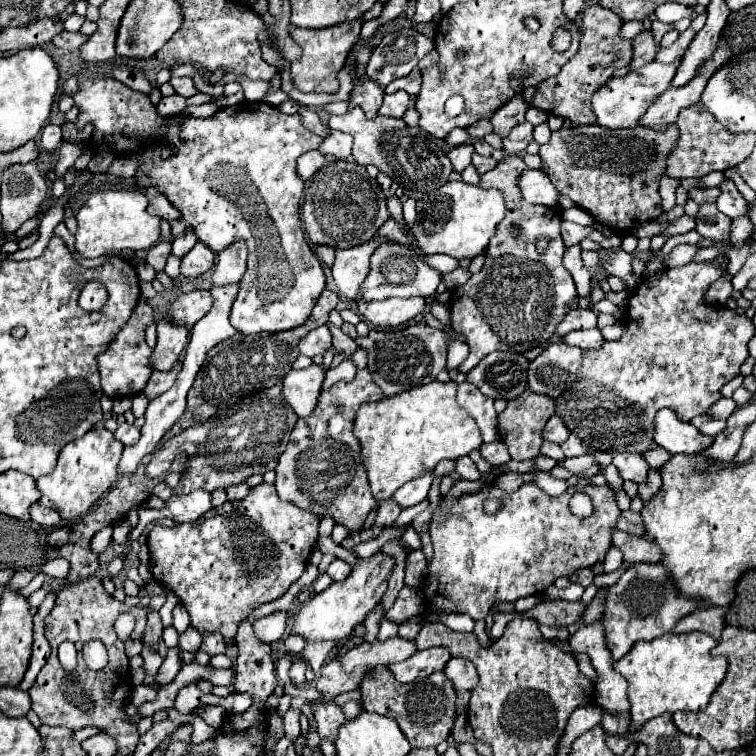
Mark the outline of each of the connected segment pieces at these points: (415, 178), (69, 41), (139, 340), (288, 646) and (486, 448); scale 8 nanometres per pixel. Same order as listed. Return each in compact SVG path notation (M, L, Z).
M351 109L341 117L333 115L329 127L353 135L353 159L359 165L375 165L381 173L389 175L395 183L399 183L407 197L421 199L449 181L453 165L447 153L451 151L451 145L443 139L435 139L419 127L411 129L401 119L393 117L367 119L361 109Z
M63 31L59 33L55 39L53 39L53 45L59 47L59 49L65 49L65 51L77 51L81 49L81 45L87 41L87 37L83 33L69 33L69 31Z
M141 299L129 319L129 323L121 329L121 333L117 335L117 339L109 345L109 349L105 353L101 353L101 357L97 357L99 361L99 373L101 373L101 387L103 391L111 397L133 397L137 393L143 391L143 387L147 385L149 377L151 377L151 369L149 369L149 355L151 349L145 343L145 329L153 323L153 309Z
M291 633L287 639L285 639L285 651L287 653L301 653L307 645L307 639L303 635L295 635Z
M493 441L493 443L483 443L481 445L481 455L483 459L489 463L489 465L503 465L503 463L509 463L511 457L509 457L509 451L505 449L505 445L501 441Z

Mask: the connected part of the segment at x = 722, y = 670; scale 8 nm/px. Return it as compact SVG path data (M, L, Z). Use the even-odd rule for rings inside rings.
M667 633L653 641L637 641L633 649L619 659L613 669L623 675L629 683L629 703L631 703L631 725L629 733L639 731L649 719L663 713L675 711L701 711L709 703L713 691L719 687L727 673L727 661L721 657L711 657L711 649L717 645L705 633Z

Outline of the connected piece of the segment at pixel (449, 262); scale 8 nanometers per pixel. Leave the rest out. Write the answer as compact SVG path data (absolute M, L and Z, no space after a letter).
M437 255L437 257L425 257L425 261L433 267L433 269L437 269L441 275L445 275L445 273L451 273L453 269L457 269L457 261L455 259L451 259L451 257L447 257L447 255Z

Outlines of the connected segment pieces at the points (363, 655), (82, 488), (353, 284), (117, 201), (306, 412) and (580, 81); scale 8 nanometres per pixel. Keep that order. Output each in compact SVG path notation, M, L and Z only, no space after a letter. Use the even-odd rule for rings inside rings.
M399 635L387 639L387 641L373 641L373 643L361 643L353 649L349 649L343 657L343 669L351 671L357 665L391 665L397 661L405 661L409 659L413 653L417 651L415 641L411 639L403 639Z
M103 425L93 427L81 439L75 439L65 445L65 449L59 453L57 467L53 469L53 473L37 479L37 487L41 491L39 503L57 509L57 513L61 513L61 517L67 521L85 515L103 497L103 493L113 487L121 453L123 445L113 437L113 433L103 429Z
M377 237L377 239L371 239L363 245L359 245L359 247L337 249L335 263L333 263L331 271L333 271L333 279L335 279L335 285L337 285L337 291L341 297L345 297L345 299L361 297L363 281L369 275L371 255L381 243L389 243L389 241L395 241L395 239Z
M121 189L121 191L101 191L89 195L85 207L75 215L77 219L77 243L75 249L81 257L101 257L111 251L121 251L115 247L129 247L129 251L143 251L159 241L161 219L147 213L149 201L141 189Z
M311 365L303 371L291 371L285 377L283 395L299 417L309 417L315 411L325 373L325 367Z
M597 3L583 11L581 27L585 33L581 37L579 51L563 65L563 69L555 77L549 77L541 85L537 85L531 105L551 115L567 117L571 119L573 125L591 125L595 123L595 117L591 111L591 95L603 83L607 83L616 70L629 65L633 57L633 49L631 49L631 41L625 41L619 37L619 27L621 27L619 15Z

